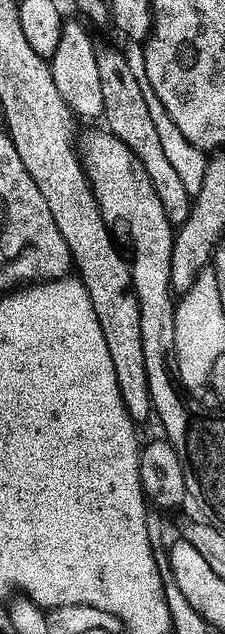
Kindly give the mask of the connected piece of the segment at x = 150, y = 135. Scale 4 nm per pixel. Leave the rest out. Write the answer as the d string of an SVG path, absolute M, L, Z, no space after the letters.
M117 49L96 50L99 74L103 83L103 98L105 102L104 123L108 132L114 133L143 163L147 175L151 175L151 183L159 195L159 203L163 203L163 211L167 211L169 222L174 227L180 227L189 219L195 208L194 198L183 187L183 179L179 179L179 171L171 167L167 159L167 151L163 151L163 139L159 139L159 131L155 128L155 119L151 119L151 107L147 107L147 98L139 88L139 79L131 72L131 63L127 63L124 52Z

